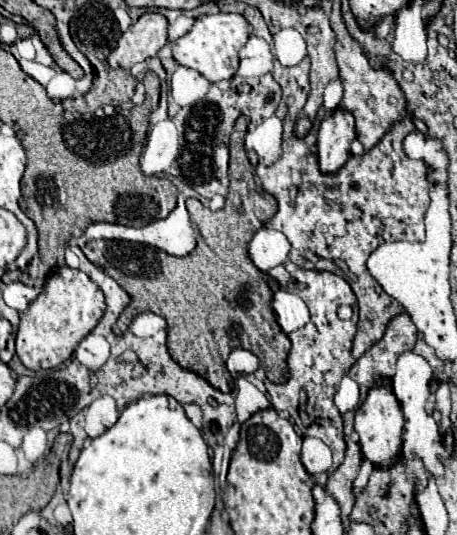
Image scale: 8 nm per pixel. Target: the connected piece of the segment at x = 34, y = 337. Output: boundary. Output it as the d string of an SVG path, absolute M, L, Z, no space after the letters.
M68 266L52 270L38 298L20 314L16 354L28 370L50 370L66 362L76 346L92 332L106 310L102 290L82 270Z

